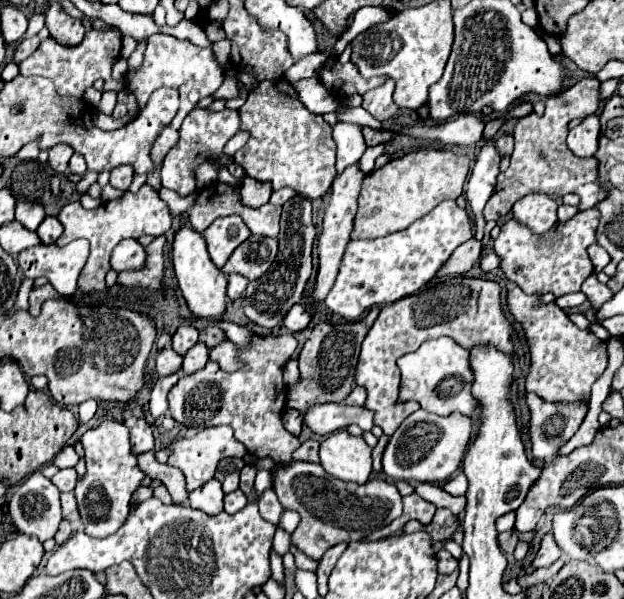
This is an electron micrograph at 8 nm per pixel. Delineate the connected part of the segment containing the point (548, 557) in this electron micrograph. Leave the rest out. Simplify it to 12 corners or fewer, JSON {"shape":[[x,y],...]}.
{"shape":[[552,533],[544,535],[534,567],[550,567],[562,549]]}

